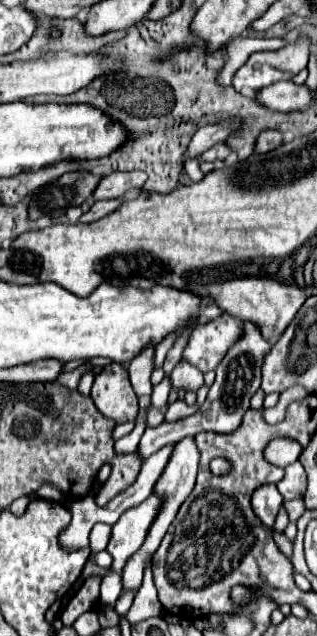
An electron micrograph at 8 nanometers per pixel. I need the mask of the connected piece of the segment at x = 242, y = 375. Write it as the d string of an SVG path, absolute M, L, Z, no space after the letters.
M243 324L243 340L239 340L239 344L235 344L235 348L231 348L231 352L227 352L227 356L221 360L219 368L215 370L217 372L217 378L207 394L207 400L205 404L201 406L201 410L193 416L187 416L187 418L179 418L175 422L163 422L161 426L155 426L155 428L147 428L143 438L141 438L141 444L139 444L139 454L143 458L149 458L151 454L159 452L163 446L167 444L173 444L173 442L179 442L187 436L195 438L199 432L217 432L217 434L229 434L229 432L235 432L241 422L243 422L243 416L245 412L249 410L249 400L251 396L259 390L259 384L261 384L261 362L263 362L263 356L271 350L271 344L267 344L261 336L261 332L253 326L253 324Z

